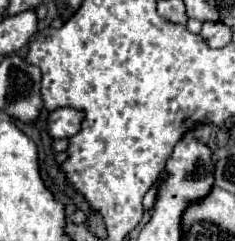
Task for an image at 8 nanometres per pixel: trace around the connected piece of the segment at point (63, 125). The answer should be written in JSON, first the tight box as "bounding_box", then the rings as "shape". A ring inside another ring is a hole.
{"bounding_box":[48,108,82,138],"shape":[[[56,108],[48,116],[48,132],[52,138],[70,138],[80,130],[82,124],[82,110],[74,108]]]}

